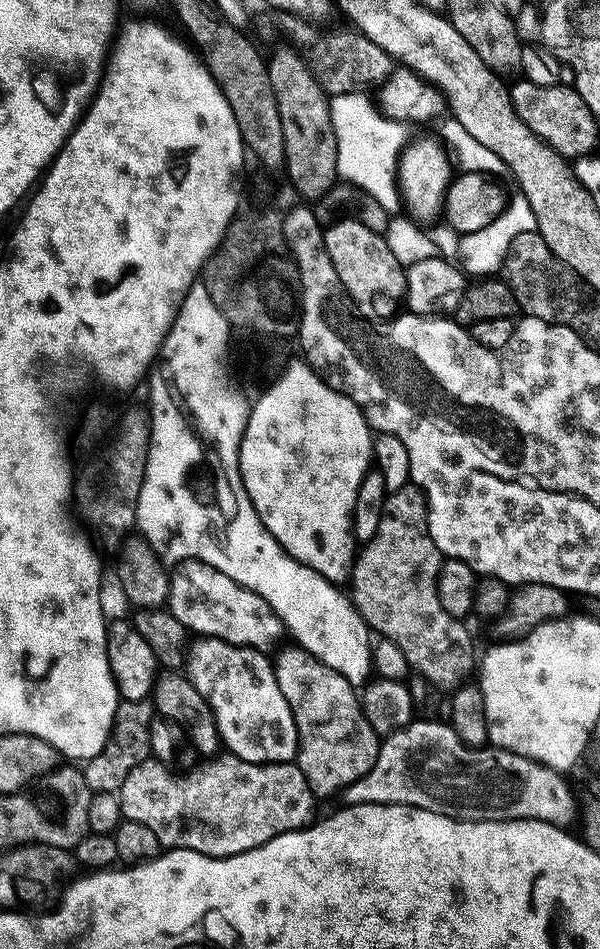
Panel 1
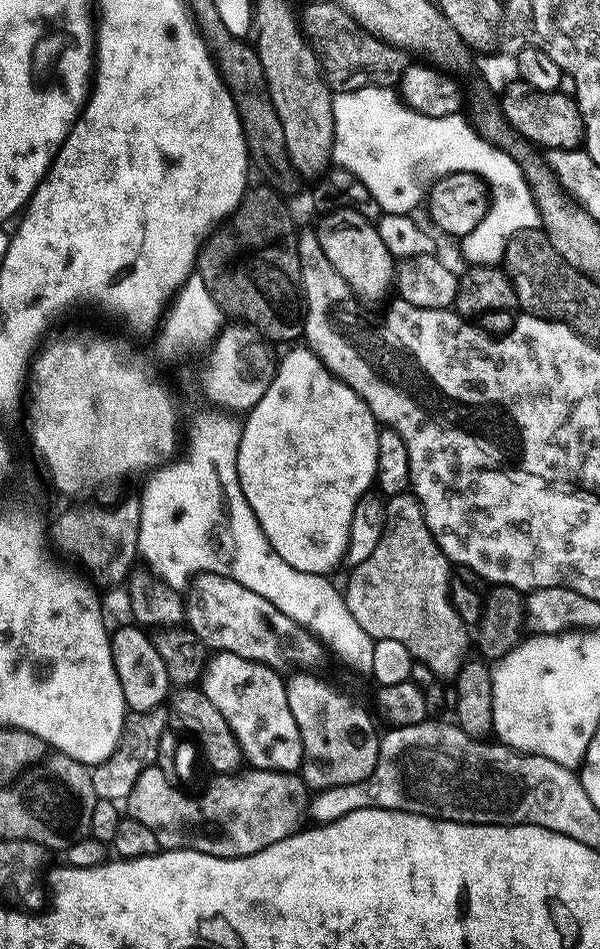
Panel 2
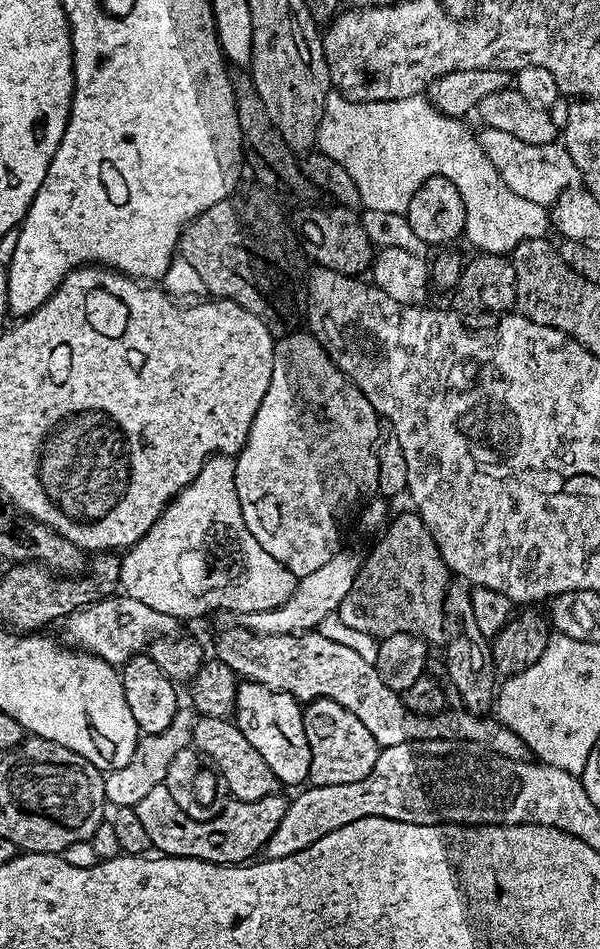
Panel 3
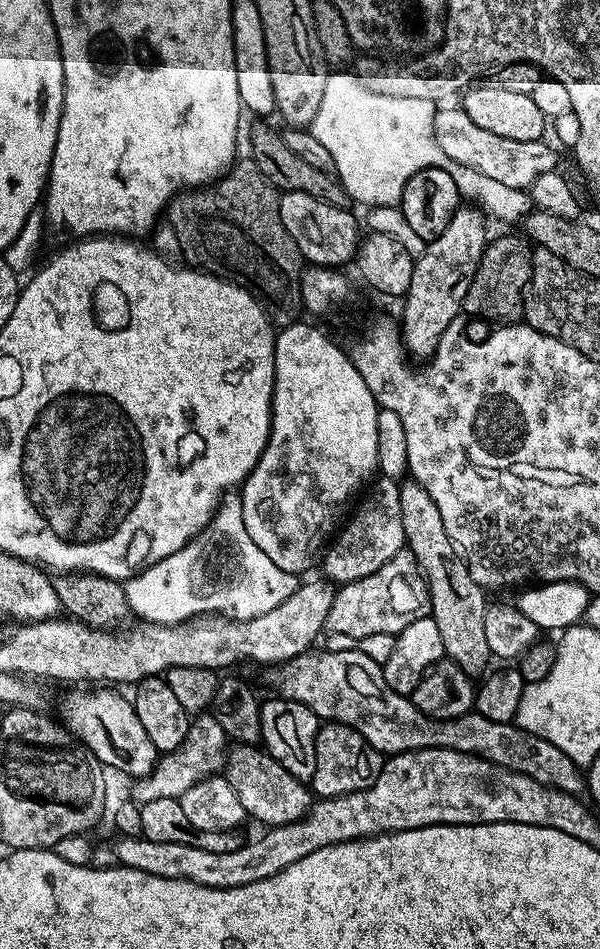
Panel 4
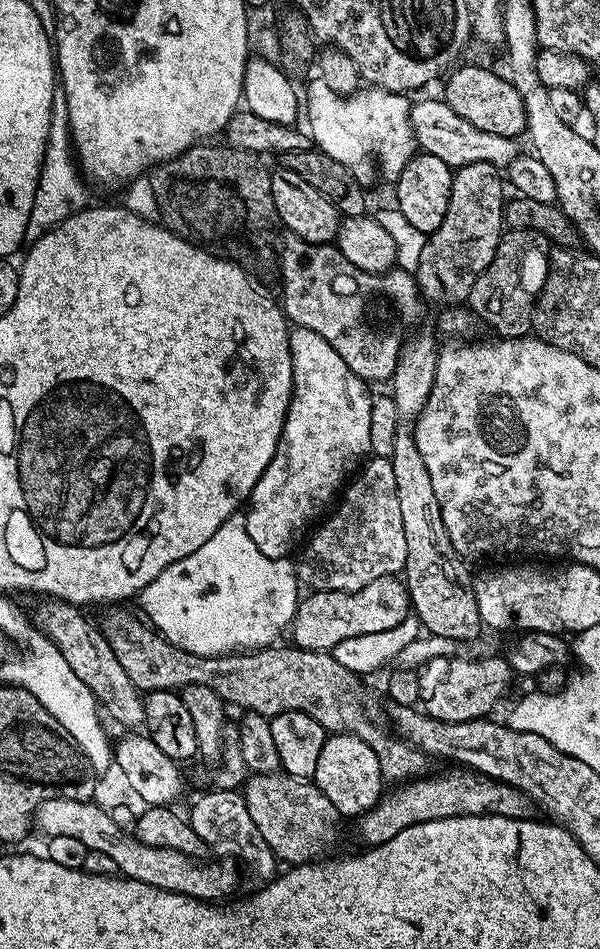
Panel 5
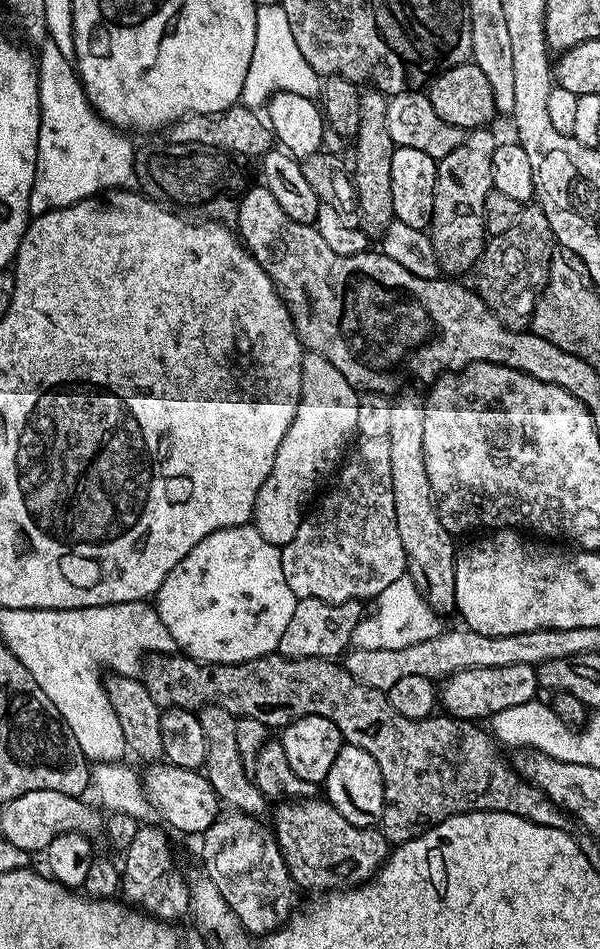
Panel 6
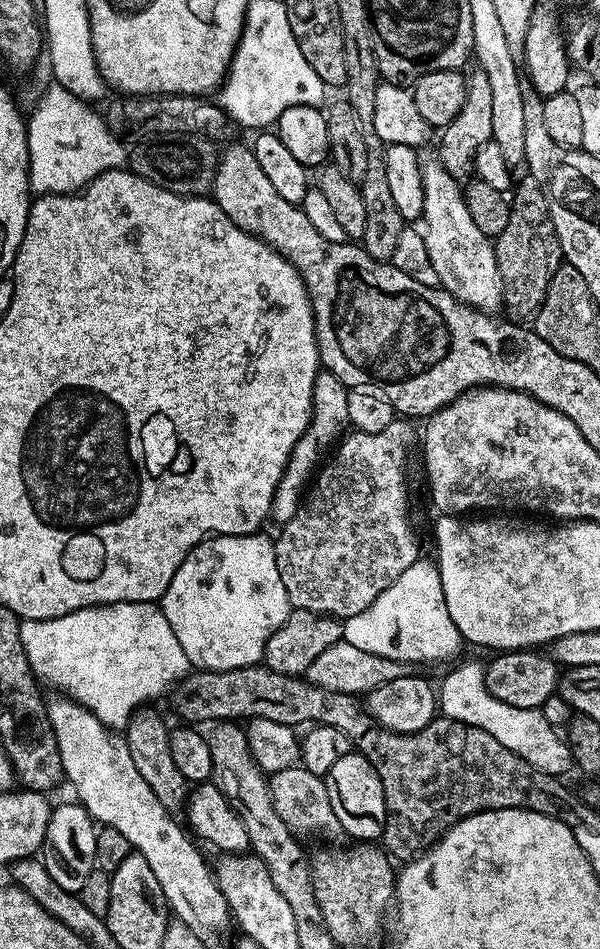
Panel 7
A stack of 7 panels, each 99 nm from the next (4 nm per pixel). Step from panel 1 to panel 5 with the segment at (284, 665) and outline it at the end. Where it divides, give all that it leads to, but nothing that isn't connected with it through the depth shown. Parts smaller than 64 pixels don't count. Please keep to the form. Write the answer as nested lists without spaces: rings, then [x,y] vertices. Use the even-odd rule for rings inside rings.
[[[337,732],[325,739],[322,754],[318,754],[314,783],[320,787],[322,794],[326,794],[326,798],[330,798],[330,802],[334,802],[344,818],[358,818],[370,811],[380,801],[386,788],[386,781],[380,775],[378,754],[374,754],[362,738],[351,736],[348,732]]]

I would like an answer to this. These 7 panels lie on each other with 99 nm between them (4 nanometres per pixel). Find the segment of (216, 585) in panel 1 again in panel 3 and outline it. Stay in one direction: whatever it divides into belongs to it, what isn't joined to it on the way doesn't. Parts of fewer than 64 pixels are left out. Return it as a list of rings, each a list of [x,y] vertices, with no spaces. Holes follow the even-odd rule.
[[[247,626],[228,628],[220,636],[216,648],[225,656],[225,661],[237,660],[248,668],[247,675],[258,684],[264,684],[279,692],[290,694],[301,702],[333,700],[338,702],[370,734],[374,734],[381,748],[398,746],[398,742],[415,740],[461,740],[467,744],[478,744],[503,757],[515,760],[529,759],[526,742],[518,738],[499,719],[491,715],[475,716],[463,710],[445,710],[433,716],[414,714],[404,704],[401,693],[395,692],[382,682],[374,664],[366,662],[358,650],[350,650],[342,642],[320,630],[309,630],[287,636],[261,636]]]

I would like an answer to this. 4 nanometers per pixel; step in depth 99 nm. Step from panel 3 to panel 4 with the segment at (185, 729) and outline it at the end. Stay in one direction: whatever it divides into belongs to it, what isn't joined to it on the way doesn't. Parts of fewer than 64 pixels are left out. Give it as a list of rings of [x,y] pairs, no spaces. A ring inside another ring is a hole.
[[[200,714],[188,725],[188,733],[182,742],[172,752],[165,752],[156,761],[156,767],[146,776],[139,777],[132,788],[131,799],[141,805],[154,802],[154,798],[170,798],[175,800],[190,786],[208,776],[215,776],[225,767],[226,753],[229,751],[230,741],[223,724],[219,724],[212,714]]]

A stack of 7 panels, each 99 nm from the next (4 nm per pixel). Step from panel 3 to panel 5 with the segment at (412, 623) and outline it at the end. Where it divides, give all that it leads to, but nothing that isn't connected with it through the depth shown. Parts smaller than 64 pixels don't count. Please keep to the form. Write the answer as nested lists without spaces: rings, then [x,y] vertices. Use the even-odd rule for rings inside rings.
[[[383,576],[370,582],[370,586],[362,586],[362,590],[353,592],[313,591],[308,595],[312,596],[299,601],[290,633],[295,647],[308,648],[311,652],[332,652],[339,644],[354,642],[362,634],[394,630],[394,626],[410,615],[408,589],[403,579],[396,576]]]

